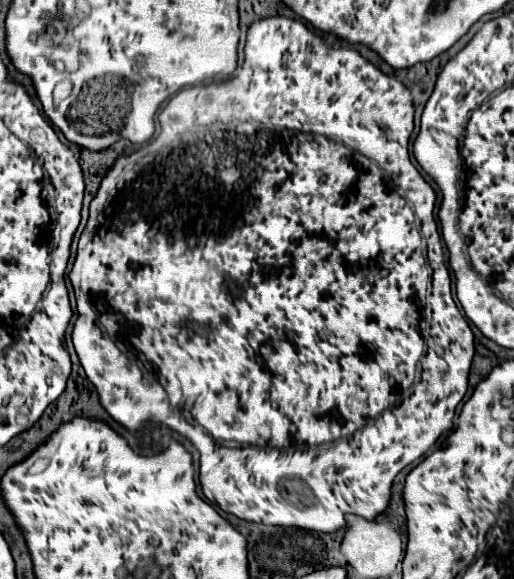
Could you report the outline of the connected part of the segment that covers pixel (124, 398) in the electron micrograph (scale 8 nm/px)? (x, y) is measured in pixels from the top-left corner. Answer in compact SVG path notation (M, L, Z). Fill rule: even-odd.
M268 17L268 19L262 19L262 21L258 21L258 23L254 23L254 25L252 25L252 27L250 27L250 29L248 29L248 37L246 37L246 47L244 47L244 59L246 59L246 61L244 61L244 65L242 65L242 69L239 69L239 70L237 70L237 67L236 67L236 71L234 71L234 73L232 73L232 77L220 77L220 79L210 79L210 81L206 81L206 83L198 83L198 85L192 85L192 87L184 87L184 89L182 89L182 91L180 91L180 93L176 93L176 95L174 95L174 97L172 97L172 99L170 99L170 103L168 103L168 105L166 105L166 107L164 107L164 111L162 111L162 113L160 113L160 125L162 125L162 131L160 131L160 135L158 135L158 137L156 137L156 139L154 139L154 141L152 141L152 143L148 143L148 145L144 145L144 147L142 147L142 149L138 149L138 151L136 151L136 153L132 153L132 155L128 155L128 157L120 157L120 161L116 161L116 163L114 163L114 167L112 167L112 169L110 169L110 171L108 171L108 175L106 175L106 177L104 177L104 181L102 181L102 183L101 183L101 185L100 185L100 187L99 187L99 189L98 189L98 193L97 193L97 194L96 194L96 197L95 197L95 198L94 198L94 199L93 199L93 200L92 200L92 202L91 202L91 203L90 203L90 208L89 208L89 210L90 210L90 213L89 213L89 219L88 219L88 220L90 220L90 221L88 221L88 223L87 223L87 225L90 225L90 224L89 224L89 223L91 223L91 222L92 222L92 220L97 220L97 217L98 217L98 215L99 215L99 211L98 211L98 208L104 208L104 209L102 209L102 213L100 213L100 217L98 217L98 227L95 227L95 225L94 225L94 227L92 227L92 228L93 228L93 229L95 229L95 228L96 228L96 231L94 231L94 235L92 235L92 237L90 237L90 241L88 241L88 243L86 243L86 255L84 255L84 265L82 265L82 291L86 291L86 293L88 293L88 297L90 297L90 299L84 299L84 293L82 293L82 291L80 291L80 287L78 287L78 291L76 291L76 299L78 299L78 311L80 311L80 317L78 317L78 319L76 319L76 325L74 325L74 331L72 331L72 341L74 341L74 349L76 349L76 353L78 353L78 359L80 359L80 363L82 363L82 367L84 367L84 371L86 371L86 375L88 375L88 379L90 379L90 381L92 381L92 383L94 383L94 387L96 387L96 391L98 391L98 395L100 395L100 403L102 403L102 407L104 407L104 409L106 409L106 411L108 411L108 413L110 413L110 415L112 415L112 417L114 417L114 419L116 419L116 421L118 421L118 423L122 423L122 425L124 425L124 427L126 427L126 429L128 429L128 431L140 431L140 429L142 429L142 427L144 427L144 425L146 425L146 423L148 423L148 421L160 421L160 423L164 423L164 425L168 425L168 427L170 427L170 429L174 429L174 431L178 431L178 433L182 433L182 435L184 435L184 437L188 437L188 439L190 439L190 441L192 441L192 443L194 443L194 445L196 445L196 449L198 449L198 451L200 451L200 483L202 483L202 489L204 489L204 497L206 497L206 499L208 499L208 501L210 501L210 503L214 503L214 505L218 505L218 507L220 507L220 509L222 509L222 511L224 511L224 513L230 513L230 515L236 515L236 517L240 517L240 519L244 519L244 521L254 521L254 523L264 523L264 525L292 525L292 527L302 527L302 529L310 529L310 531L324 531L324 533L332 533L332 531L336 531L336 529L342 529L342 527L344 527L344 525L346 525L346 521L344 521L344 515L346 515L346 513L354 513L354 515L360 515L360 517L364 517L364 519L374 519L374 517L376 517L376 515L378 515L378 513L382 513L382 511L384 511L384 509L386 509L386 507L388 507L388 501L390 501L390 487L392 487L392 481L394 481L394 477L396 477L396 475L398 475L398 473L400 473L400 471L402 471L402 469L404 469L404 467L406 467L406 465L410 465L410 463L412 463L412 461L416 461L416 459L418 459L418 457L422 457L422 455L424 455L424 453L426 453L426 451L428 451L428 449L430 449L430 447L432 447L432 445L434 445L434 441L436 441L436 439L438 439L438 437L440 437L440 435L442 435L442 433L444 433L444 431L446 431L446 429L450 429L450 427L452 427L452 419L454 419L454 411L456 411L456 405L458 405L458 403L460 403L460 401L462 401L462 397L464 397L464 395L466 395L466 389L468 389L468 371L470 371L470 363L472 363L472 357L474 357L474 335L472 335L472 331L470 331L470 327L468 327L468 323L466 323L466 319L464 319L464 317L462 317L462 313L460 313L460 311L458 311L458 307L456 307L456 303L454 303L454 299L452 299L452 295L450 295L450 271L448 271L448 269L446 269L446 265L444 265L444 251L442 251L442 239L440 239L440 233L438 233L438 225L436 225L436 221L434 221L434 201L436 201L436 193L434 193L434 189L432 189L432 187L430 187L430 185L428 185L428 183L426 183L426 181L424 181L424 177L422 177L422 175L420 175L420 173L418 173L418 169L416 169L416 167L414 167L414 165L412 165L412 163L410 163L410 157L408 157L408 139L410 139L410 133L412 133L412 129L414 129L414 125L412 125L412 121L414 121L414 107L412 107L412 95L410 95L410 91L408 91L408 89L406 89L406 87L404 87L404 85L402 85L402 83L400 83L400 81L396 81L396 79L392 79L392 77L386 77L386 75L384 75L384 73L382 73L382 71L380 71L380 69L376 69L376 67L374 67L374 65L370 65L370 63L368 63L368 61L366 61L366 59L364 59L364 57L362 57L362 55L360 55L360 53L358 53L358 51L354 51L354 49L344 49L344 47L340 47L340 49L334 49L334 47L328 47L328 45L326 45L326 43L324 43L324 41L322 41L322 39L320 39L320 37L318 37L318 35L316 35L316 33L312 33L312 31L310 31L310 29L308 29L308 27L306 27L306 25L304 25L304 23L302 23L302 21L294 21L294 19L288 19L288 17ZM124 167L128 167L128 173L126 173L126 175L122 175L122 179L120 179L120 183L118 183L118 191L116 191L116 193L136 193L136 195L114 195L114 197L110 197L110 199L108 199L108 198L109 198L109 189L112 189L112 188L116 188L116 185L117 185L117 182L118 182L118 178L117 178L117 177L119 177L119 175L120 175L120 171L124 171ZM428 287L432 287L432 319L428 319ZM112 339L114 339L114 341L116 341L116 343L118 343L118 345L128 345L128 349L138 349L138 357L136 357L136 361L134 361L134 359L130 359L130 357L126 357L126 355L124 355L124 353L122 353L122 351L120 351L120 349L118 349L118 347L116 347L116 343L114 343L114 341L112 341ZM136 363L138 363L138 365L146 365L146 369L144 369L144 371L148 371L148 373L152 373L152 375L154 375L154 377L156 377L156 379L152 379L152 381L150 381L150 379L144 379L144 373L142 373L142 371L140 371L140 367L138 367L138 365L136 365ZM414 377L416 377L416 391L408 391L408 389L410 389L410 385L412 385L412 383L414 383Z

